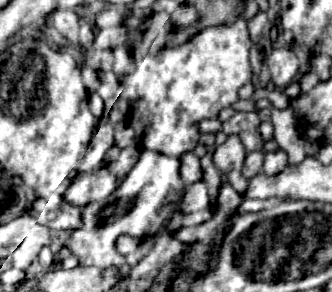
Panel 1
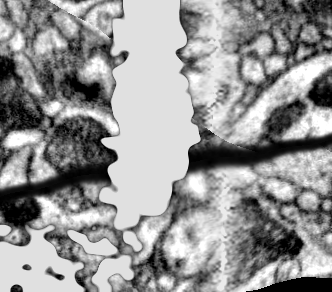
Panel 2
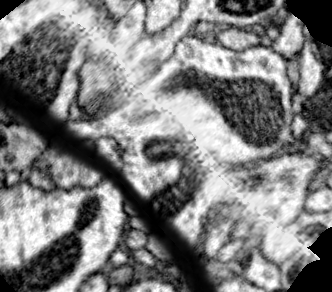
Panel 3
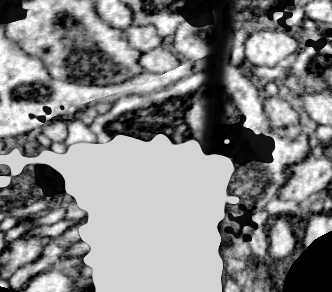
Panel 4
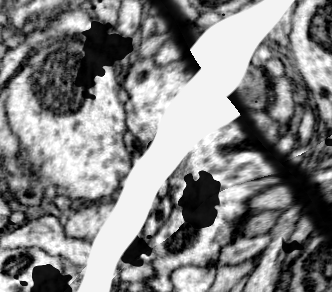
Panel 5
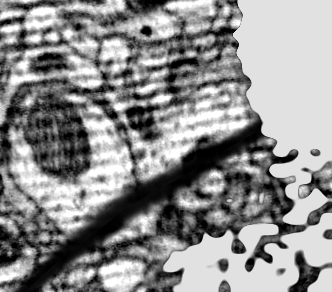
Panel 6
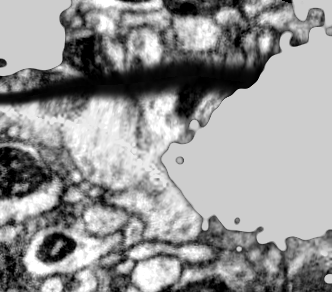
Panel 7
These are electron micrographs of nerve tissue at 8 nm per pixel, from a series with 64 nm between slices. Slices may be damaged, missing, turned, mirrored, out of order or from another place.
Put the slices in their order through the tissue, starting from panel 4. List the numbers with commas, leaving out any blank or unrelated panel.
4, 2, 3, 7, 6, 5, 1

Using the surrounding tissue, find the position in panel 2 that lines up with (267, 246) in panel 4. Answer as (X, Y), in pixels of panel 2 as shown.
(31, 96)

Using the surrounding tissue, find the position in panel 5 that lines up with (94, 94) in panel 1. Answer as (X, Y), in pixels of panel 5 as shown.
(126, 89)

